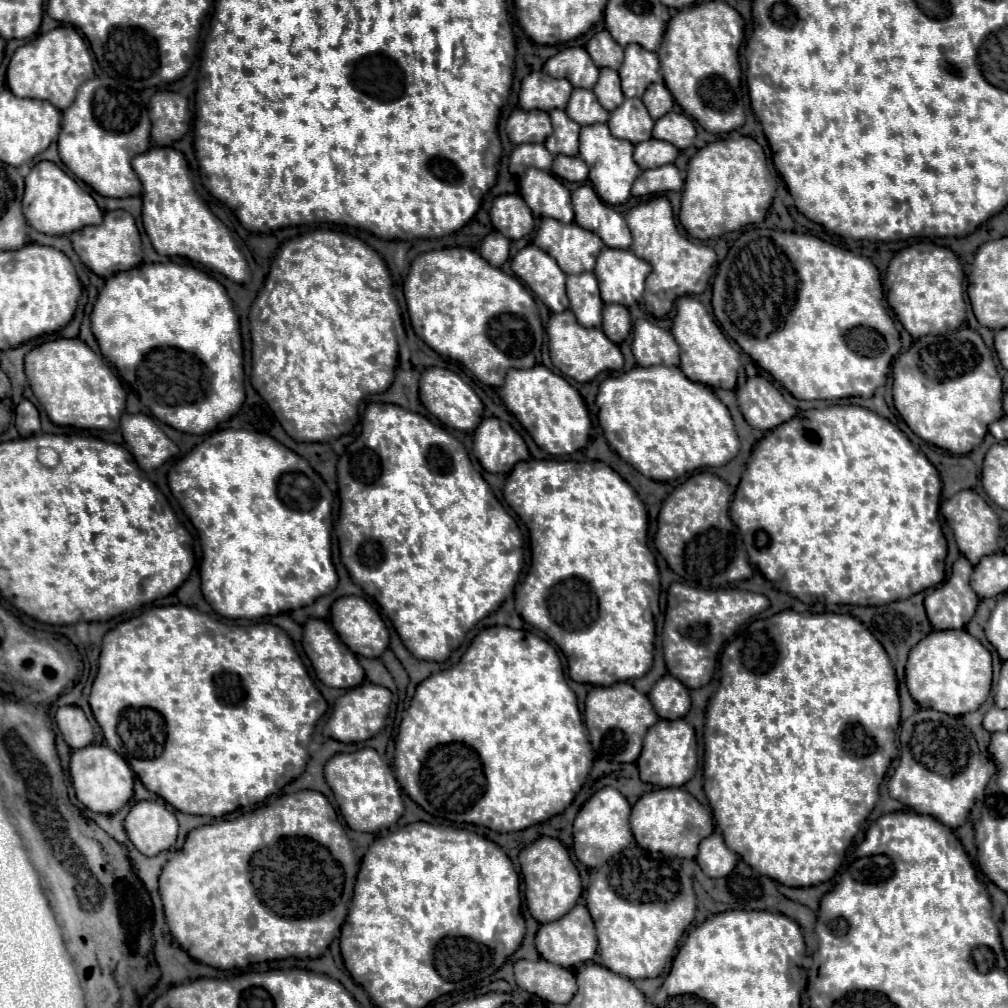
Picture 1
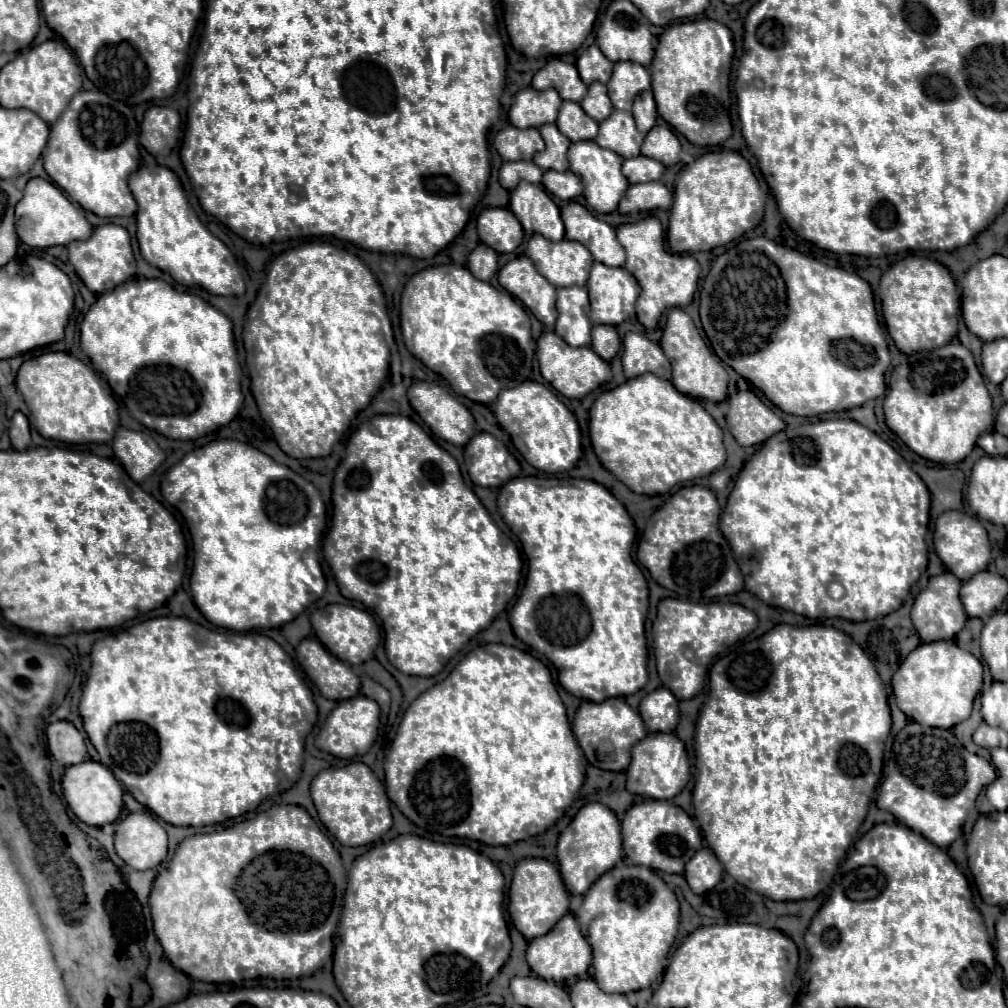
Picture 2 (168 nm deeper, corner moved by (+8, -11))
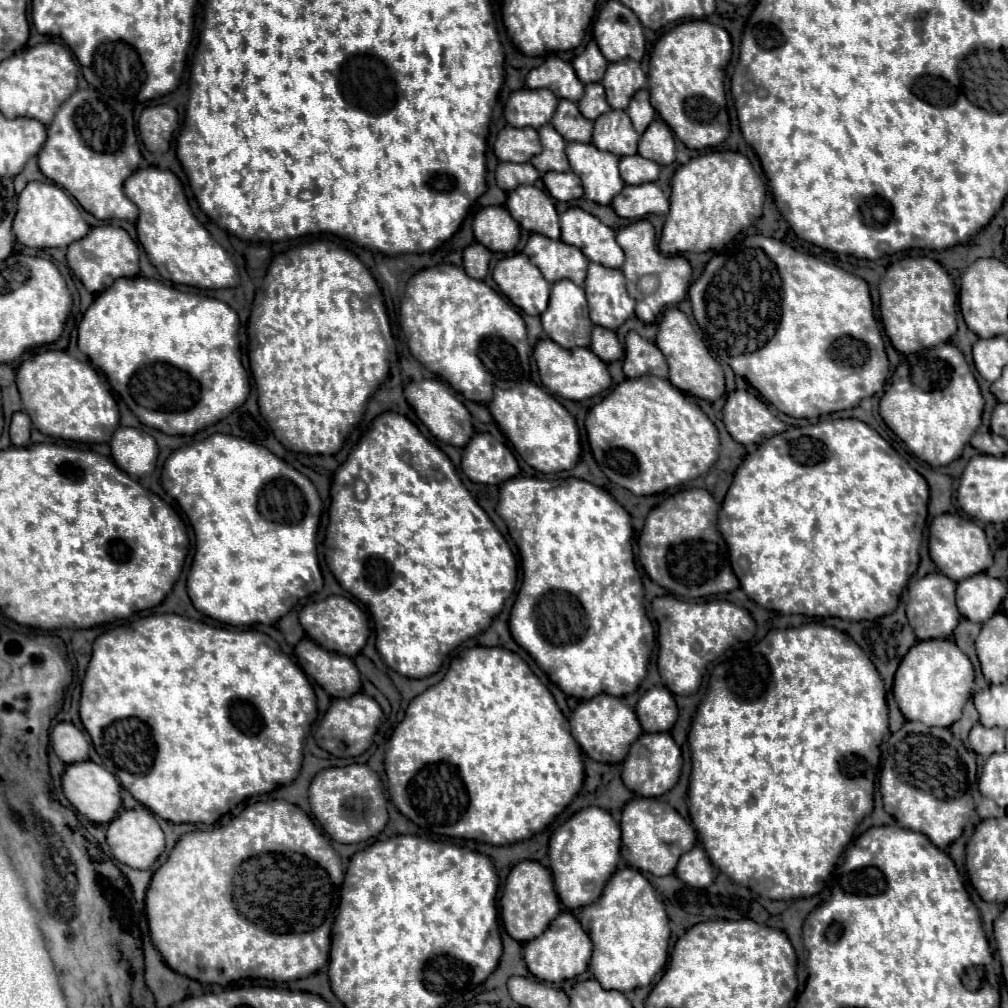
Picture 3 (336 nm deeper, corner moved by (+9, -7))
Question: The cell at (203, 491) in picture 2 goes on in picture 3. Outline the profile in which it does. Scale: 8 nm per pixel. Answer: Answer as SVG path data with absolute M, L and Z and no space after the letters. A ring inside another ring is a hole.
M215 433L215 435L209 435L207 439L203 439L199 443L177 449L165 461L165 467L163 467L163 473L161 473L161 483L163 483L163 489L167 491L167 495L171 495L179 503L179 507L183 509L183 513L187 515L187 519L189 519L193 531L195 531L197 551L195 551L195 557L193 557L191 571L187 575L187 593L189 593L195 609L201 611L203 615L232 626L252 626L253 623L273 625L273 623L277 623L277 619L287 615L293 609L293 605L297 605L299 599L323 589L323 577L321 577L321 571L319 571L317 547L315 547L317 525L319 525L319 515L321 515L319 493L305 475L301 475L297 469L287 465L283 459L275 457L269 449L265 449L261 445L255 445L255 443L251 443L247 439L241 439L241 437Z

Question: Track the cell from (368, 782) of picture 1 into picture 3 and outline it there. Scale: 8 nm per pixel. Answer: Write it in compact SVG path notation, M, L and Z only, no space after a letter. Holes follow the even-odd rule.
M369 765L331 767L315 775L309 787L309 803L323 831L337 843L359 843L379 835L387 823L387 799L379 775Z

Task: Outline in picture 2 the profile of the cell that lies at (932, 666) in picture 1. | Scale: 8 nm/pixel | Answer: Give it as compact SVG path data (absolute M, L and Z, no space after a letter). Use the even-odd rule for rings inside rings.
M954 641L920 643L894 673L892 689L898 707L908 719L926 727L950 729L966 721L972 713L974 699L982 689L982 663Z

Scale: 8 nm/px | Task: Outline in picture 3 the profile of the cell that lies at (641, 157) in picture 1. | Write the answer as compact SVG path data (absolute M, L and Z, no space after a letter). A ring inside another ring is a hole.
M631 155L619 161L619 173L627 185L651 183L659 177L659 165L655 161L643 159L641 155Z

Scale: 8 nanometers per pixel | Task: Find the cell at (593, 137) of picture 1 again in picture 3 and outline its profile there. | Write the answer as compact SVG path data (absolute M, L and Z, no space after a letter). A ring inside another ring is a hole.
M567 143L567 159L583 183L585 197L599 205L609 205L625 185L617 169L619 157L609 151L599 151L591 143Z

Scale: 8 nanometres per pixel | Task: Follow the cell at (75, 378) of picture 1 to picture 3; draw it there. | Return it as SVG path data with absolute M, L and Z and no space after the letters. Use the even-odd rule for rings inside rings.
M43 351L21 363L17 387L33 427L45 435L69 441L107 443L119 425L119 409L99 373L65 351Z

